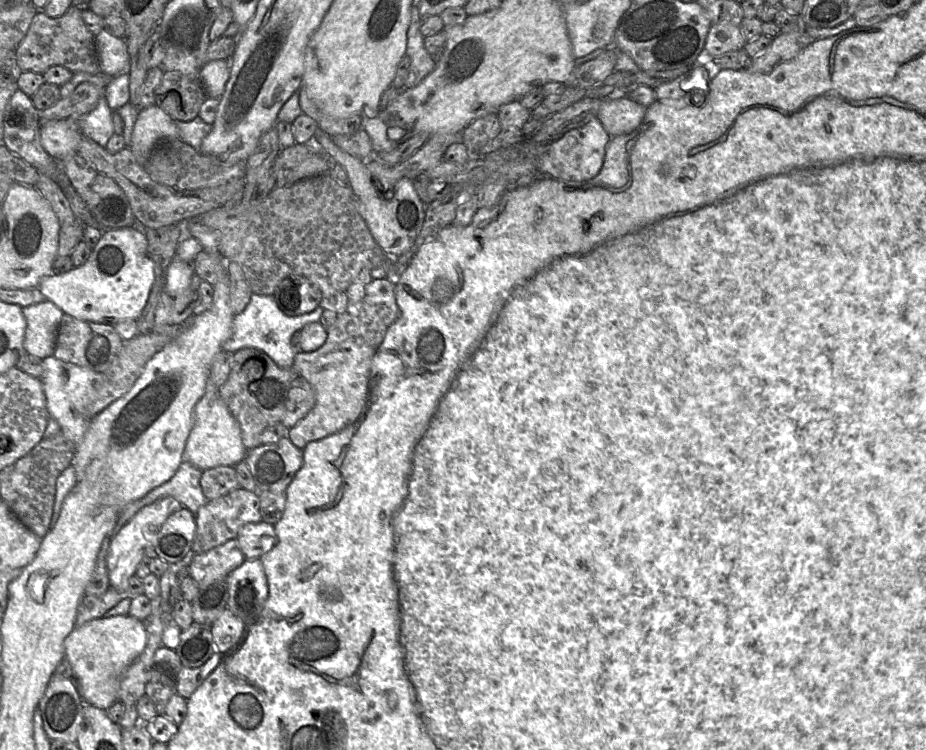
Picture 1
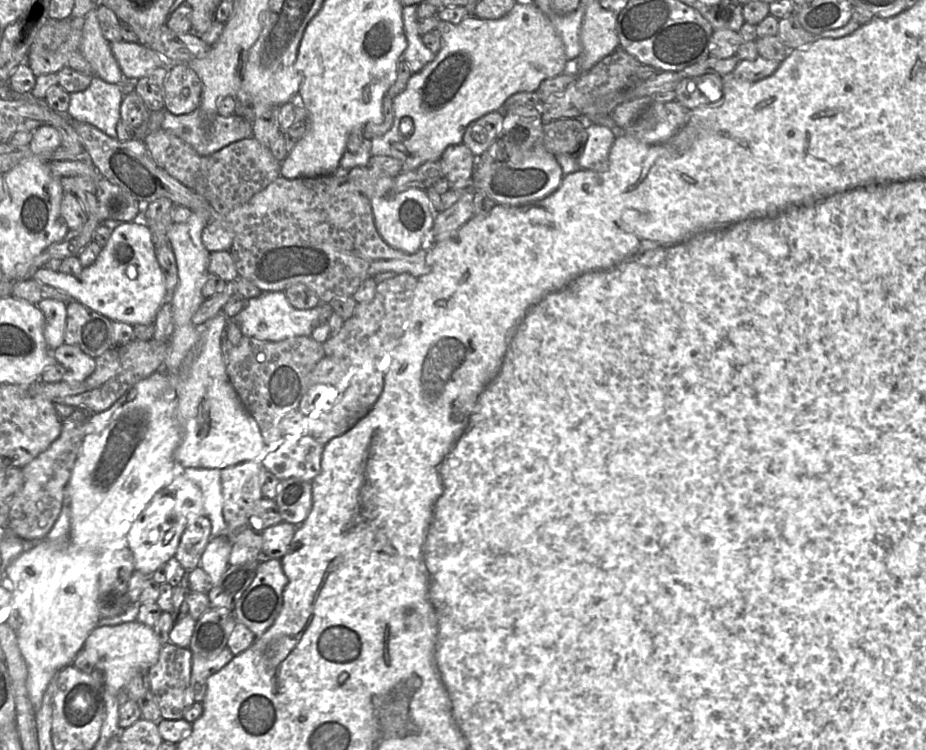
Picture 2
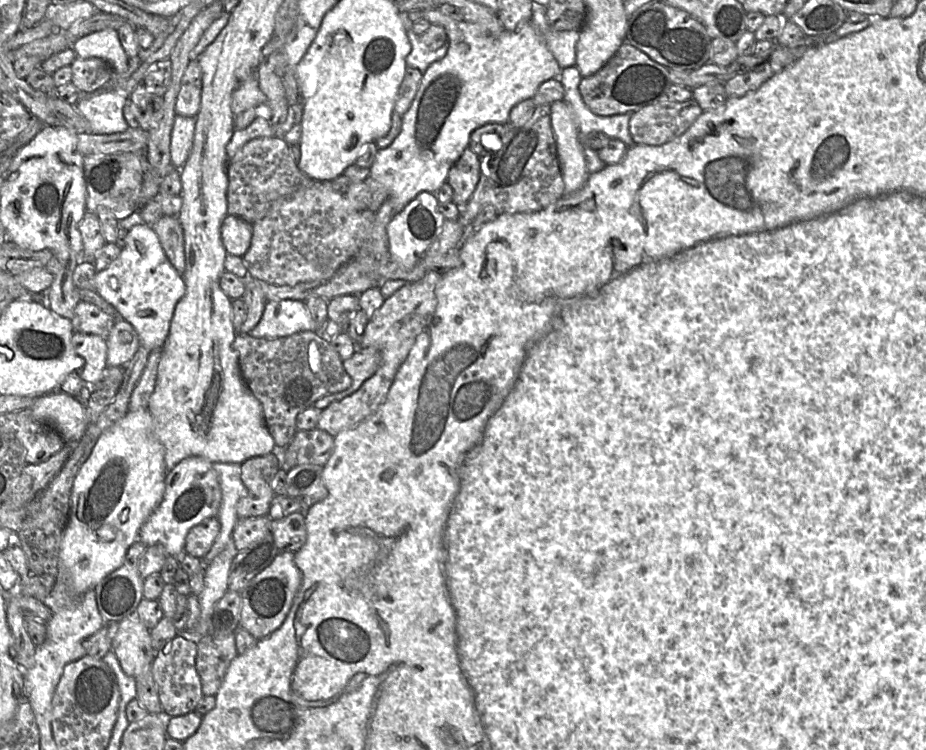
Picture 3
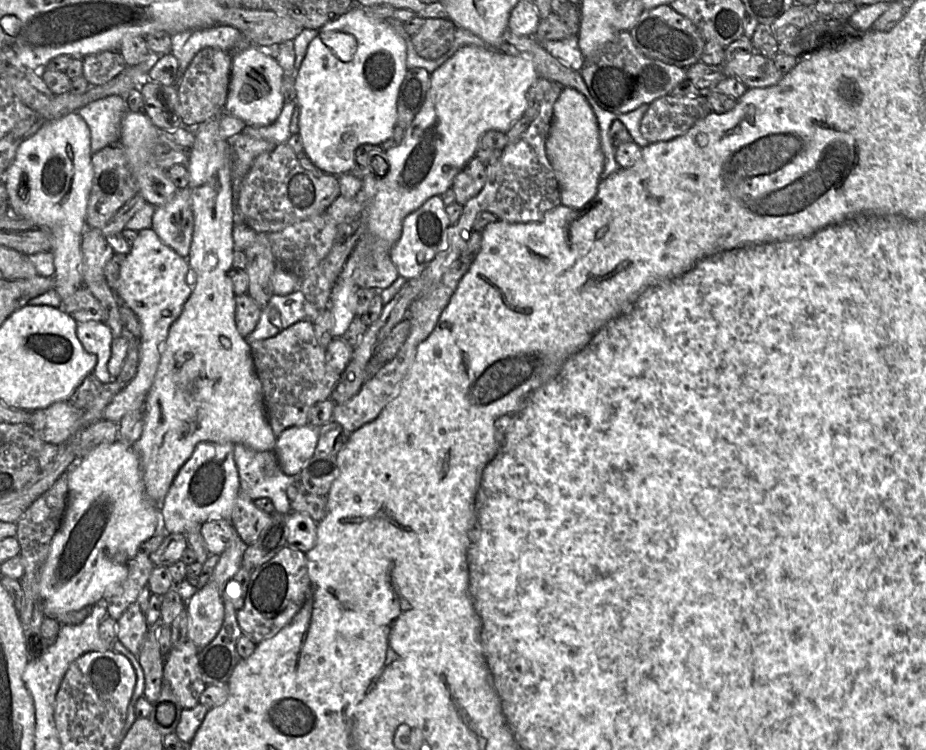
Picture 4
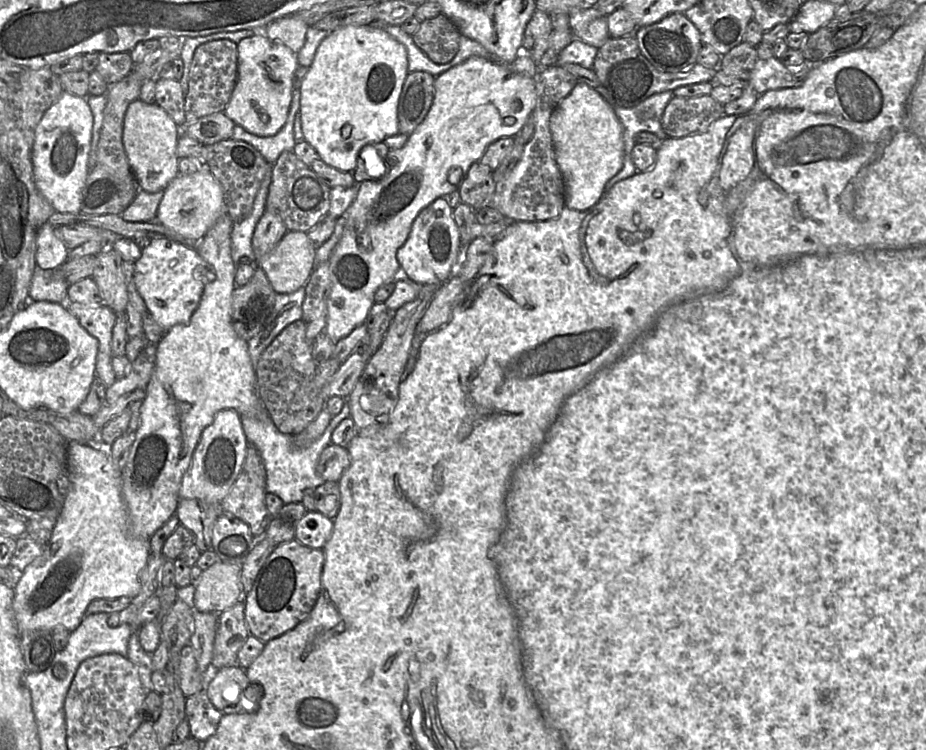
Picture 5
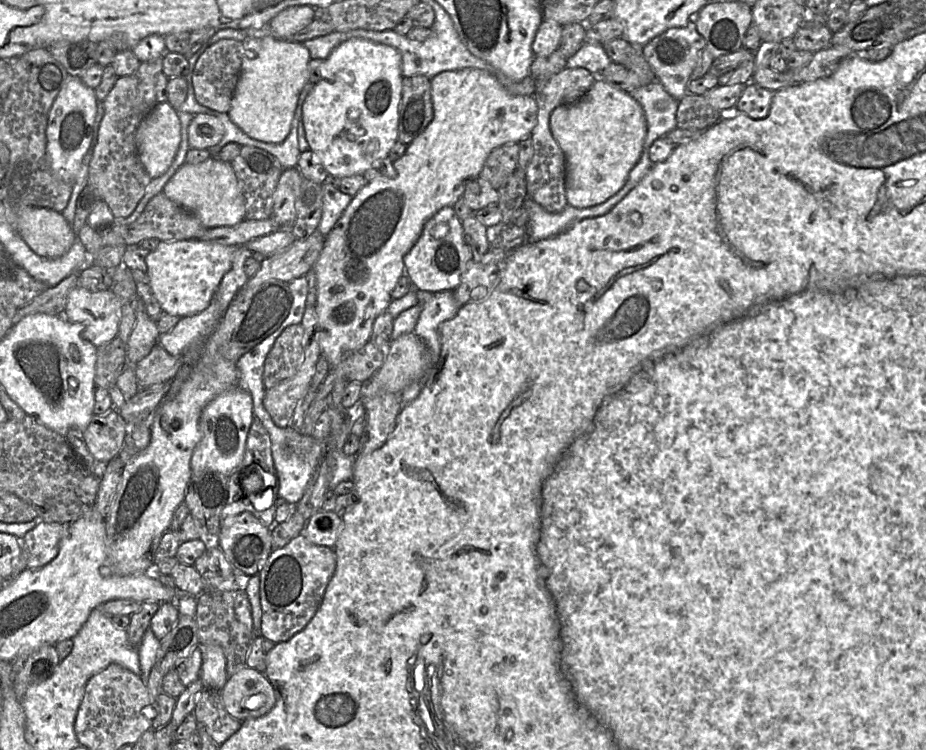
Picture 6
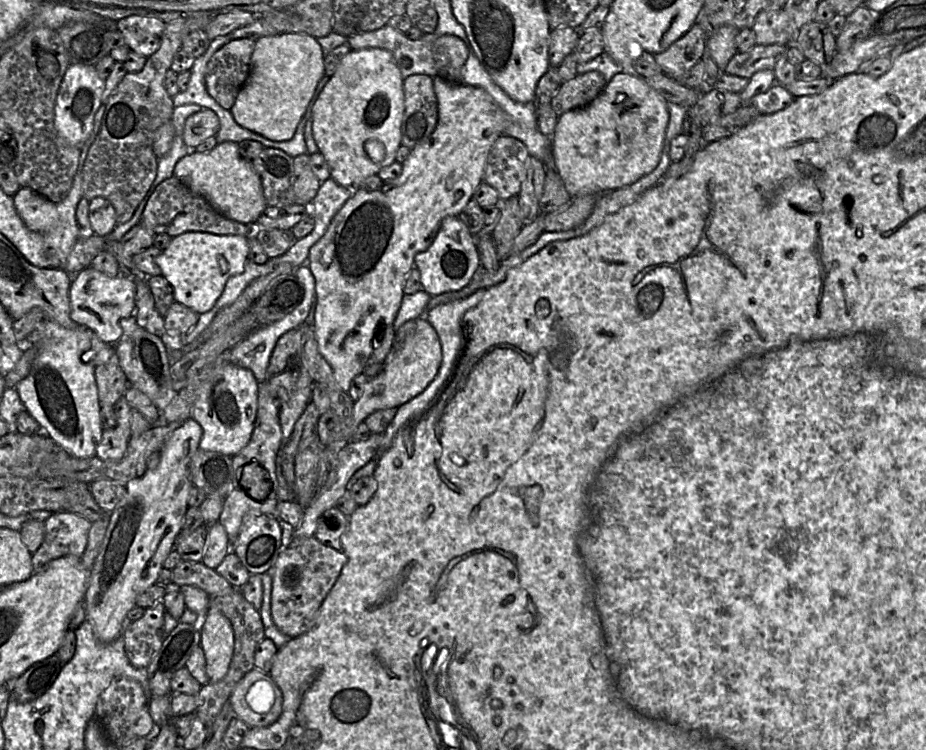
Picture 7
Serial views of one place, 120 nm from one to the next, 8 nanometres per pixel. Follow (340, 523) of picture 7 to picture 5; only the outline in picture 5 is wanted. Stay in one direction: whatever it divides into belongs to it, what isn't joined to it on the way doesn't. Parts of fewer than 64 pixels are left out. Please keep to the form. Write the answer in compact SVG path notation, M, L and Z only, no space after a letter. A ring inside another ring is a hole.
M308 511L297 524L294 539L310 548L323 549L331 536L333 522L317 511Z

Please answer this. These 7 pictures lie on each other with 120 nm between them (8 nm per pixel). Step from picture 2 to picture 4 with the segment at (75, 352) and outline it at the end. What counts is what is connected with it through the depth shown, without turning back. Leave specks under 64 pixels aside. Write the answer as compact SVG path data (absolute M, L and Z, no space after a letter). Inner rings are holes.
M103 321L77 322L76 334L83 348L97 357L92 374L101 383L109 383L112 376L107 369L107 363L111 355L113 340L110 327Z

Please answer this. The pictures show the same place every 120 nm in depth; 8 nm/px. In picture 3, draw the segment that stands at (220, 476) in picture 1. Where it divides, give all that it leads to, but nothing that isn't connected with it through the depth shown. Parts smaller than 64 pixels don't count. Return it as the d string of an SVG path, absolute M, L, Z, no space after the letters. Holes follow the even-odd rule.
M277 451L252 457L241 464L241 479L247 495L236 504L238 518L267 515L274 493L272 481L280 469Z

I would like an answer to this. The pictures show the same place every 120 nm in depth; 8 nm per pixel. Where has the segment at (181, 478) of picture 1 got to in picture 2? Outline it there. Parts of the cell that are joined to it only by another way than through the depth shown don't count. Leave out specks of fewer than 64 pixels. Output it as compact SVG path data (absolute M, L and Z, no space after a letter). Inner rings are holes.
M203 468L181 469L181 473L195 482L201 489L203 514L211 521L211 538L217 537L227 527L223 516L221 470Z

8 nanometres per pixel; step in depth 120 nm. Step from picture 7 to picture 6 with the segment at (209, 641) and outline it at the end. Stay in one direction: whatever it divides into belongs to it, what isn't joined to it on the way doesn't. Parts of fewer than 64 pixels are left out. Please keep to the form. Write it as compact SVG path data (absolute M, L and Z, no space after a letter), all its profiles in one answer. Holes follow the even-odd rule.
M211 644L202 647L200 678L204 688L222 689L228 679L226 665L225 654L221 646Z

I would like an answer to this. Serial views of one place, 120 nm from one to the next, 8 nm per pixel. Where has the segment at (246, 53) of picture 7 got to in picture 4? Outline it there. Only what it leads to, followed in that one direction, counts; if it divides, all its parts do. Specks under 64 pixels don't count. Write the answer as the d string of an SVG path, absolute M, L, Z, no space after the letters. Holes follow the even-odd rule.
M219 48L200 50L186 69L178 88L178 114L185 125L200 123L224 112L227 101L233 54Z

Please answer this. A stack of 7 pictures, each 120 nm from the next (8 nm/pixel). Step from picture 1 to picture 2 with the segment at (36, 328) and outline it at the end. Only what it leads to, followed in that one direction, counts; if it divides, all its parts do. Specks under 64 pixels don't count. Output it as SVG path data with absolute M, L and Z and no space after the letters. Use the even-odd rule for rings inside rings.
M46 299L34 305L37 305L44 314L44 338L48 348L55 351L65 344L67 305L56 299Z

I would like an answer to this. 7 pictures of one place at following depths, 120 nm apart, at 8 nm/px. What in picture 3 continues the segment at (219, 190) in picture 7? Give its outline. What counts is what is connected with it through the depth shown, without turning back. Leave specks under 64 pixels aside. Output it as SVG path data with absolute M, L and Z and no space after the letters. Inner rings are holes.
M164 215L152 229L174 268L183 276L185 271L185 245L183 228L178 216Z

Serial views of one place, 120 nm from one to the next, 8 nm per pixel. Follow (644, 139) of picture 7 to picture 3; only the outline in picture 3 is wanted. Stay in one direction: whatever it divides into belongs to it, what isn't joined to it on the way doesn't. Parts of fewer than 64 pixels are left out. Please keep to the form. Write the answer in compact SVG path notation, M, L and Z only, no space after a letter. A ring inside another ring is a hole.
M564 100L551 104L550 117L565 184L563 196L571 195L584 186L590 175L587 171L583 145L579 139L571 108Z

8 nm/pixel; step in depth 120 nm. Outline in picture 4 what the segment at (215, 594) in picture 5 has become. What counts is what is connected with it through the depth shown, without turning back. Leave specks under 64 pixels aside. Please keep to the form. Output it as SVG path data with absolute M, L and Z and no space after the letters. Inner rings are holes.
M235 535L220 555L220 559L210 576L210 580L217 585L220 595L224 593L226 585L242 566L242 556L247 547L239 536Z

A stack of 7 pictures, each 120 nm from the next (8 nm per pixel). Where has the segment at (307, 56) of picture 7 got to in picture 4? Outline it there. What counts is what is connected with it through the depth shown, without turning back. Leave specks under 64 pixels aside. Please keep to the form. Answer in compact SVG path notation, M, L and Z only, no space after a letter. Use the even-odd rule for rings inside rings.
M249 45L233 54L231 78L224 112L243 120L248 126L267 126L280 115L284 98L281 86L284 70L278 61L256 45Z

